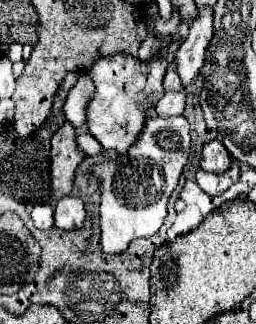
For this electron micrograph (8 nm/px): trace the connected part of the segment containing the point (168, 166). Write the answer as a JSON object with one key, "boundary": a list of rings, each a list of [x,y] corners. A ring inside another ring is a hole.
{"boundary":[[[146,117],[142,135],[130,147],[130,155],[102,161],[90,167],[100,185],[100,245],[104,253],[120,255],[136,237],[152,237],[166,219],[168,197],[178,185],[190,153],[188,121],[184,117]]]}

